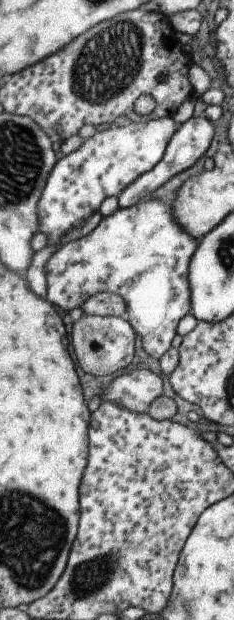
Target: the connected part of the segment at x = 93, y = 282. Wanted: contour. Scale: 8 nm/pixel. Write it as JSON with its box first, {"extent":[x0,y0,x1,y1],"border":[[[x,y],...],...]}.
{"extent":[43,199,197,359],"border":[[[142,199],[128,208],[118,208],[110,216],[102,216],[98,225],[87,234],[58,247],[43,266],[46,279],[46,294],[43,298],[66,312],[79,307],[96,293],[120,296],[125,302],[124,318],[138,334],[144,352],[157,359],[170,348],[178,321],[191,312],[187,270],[190,257],[197,248],[197,240],[190,238],[175,224],[171,207],[162,202]]]}

